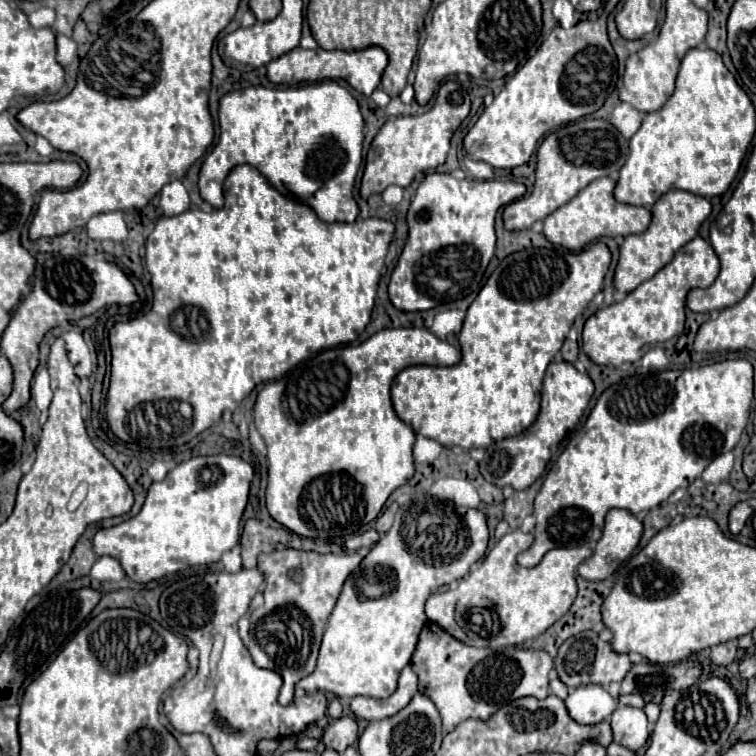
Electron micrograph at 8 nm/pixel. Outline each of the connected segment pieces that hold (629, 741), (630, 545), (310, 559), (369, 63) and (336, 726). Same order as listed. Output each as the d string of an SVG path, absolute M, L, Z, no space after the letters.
M625 705L617 707L615 713L611 715L611 729L613 729L613 741L631 751L639 751L643 743L647 743L649 739L649 727L643 709Z
M611 509L605 517L603 537L593 555L579 565L579 575L587 581L603 581L631 557L643 535L643 523L627 509Z
M283 549L259 555L259 571L265 575L265 605L251 613L249 653L257 667L271 669L283 677L279 703L293 703L295 683L315 669L325 623L341 595L347 577L359 567L359 553L321 555L315 551Z
M297 47L293 51L281 55L279 59L271 61L267 65L267 77L271 83L277 83L277 85L297 85L297 83L319 81L319 79L343 79L355 91L359 91L363 95L371 95L379 87L385 67L387 67L387 53L381 47L367 47L367 49L351 51L351 53L323 51L323 49L307 51L307 49Z
M339 717L335 721L331 721L327 727L325 727L325 733L323 733L323 745L325 747L331 747L339 753L343 753L349 745L353 745L357 739L357 723L355 719L351 717Z

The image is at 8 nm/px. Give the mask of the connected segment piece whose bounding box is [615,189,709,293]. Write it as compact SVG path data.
M675 189L663 195L663 199L659 199L659 203L653 205L653 221L649 229L639 235L627 235L621 245L621 257L615 269L615 289L623 293L635 291L643 281L651 279L659 269L663 269L683 245L687 245L697 237L699 227L707 219L709 211L705 207L695 207L693 203L709 203L709 201L689 191Z

